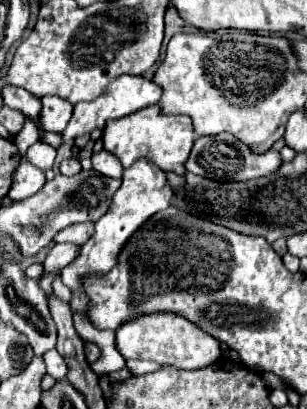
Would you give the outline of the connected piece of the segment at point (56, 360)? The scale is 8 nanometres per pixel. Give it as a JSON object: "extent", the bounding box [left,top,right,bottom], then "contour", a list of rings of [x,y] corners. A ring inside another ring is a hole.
{"extent":[42,350,66,380],"contour":[[[48,350],[48,354],[42,356],[44,362],[46,362],[46,368],[48,368],[48,374],[56,380],[64,378],[66,376],[66,364],[62,360],[62,356],[58,354],[58,350]]]}

